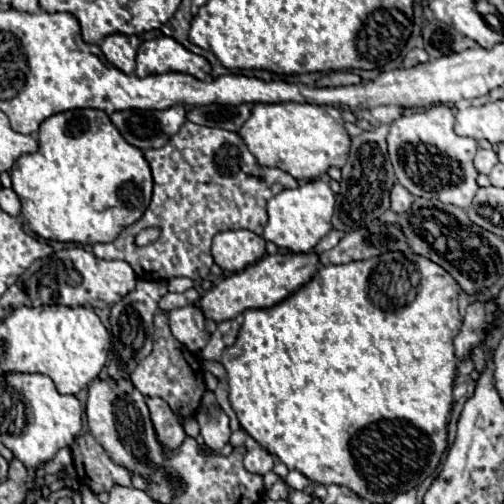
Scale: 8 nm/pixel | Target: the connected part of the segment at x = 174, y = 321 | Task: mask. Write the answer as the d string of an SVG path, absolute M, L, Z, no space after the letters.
M189 305L185 309L171 311L169 325L177 341L181 341L191 353L201 351L211 337L205 329L205 315L201 313L197 305Z

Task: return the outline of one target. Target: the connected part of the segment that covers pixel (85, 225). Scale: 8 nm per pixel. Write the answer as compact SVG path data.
M73 109L51 115L39 127L39 151L21 155L11 169L13 191L21 197L21 215L43 239L63 243L113 243L117 235L141 219L151 201L153 177L143 151L129 145L111 119L99 109Z

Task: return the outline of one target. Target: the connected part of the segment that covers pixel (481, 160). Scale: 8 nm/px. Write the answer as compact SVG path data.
M479 149L475 155L475 167L479 173L489 173L497 165L497 153L493 149Z

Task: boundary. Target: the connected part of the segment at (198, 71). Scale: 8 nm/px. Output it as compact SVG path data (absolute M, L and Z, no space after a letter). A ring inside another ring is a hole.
M157 37L143 41L137 49L137 77L147 77L153 73L187 73L199 81L211 81L211 65L207 59L187 51L173 37Z

